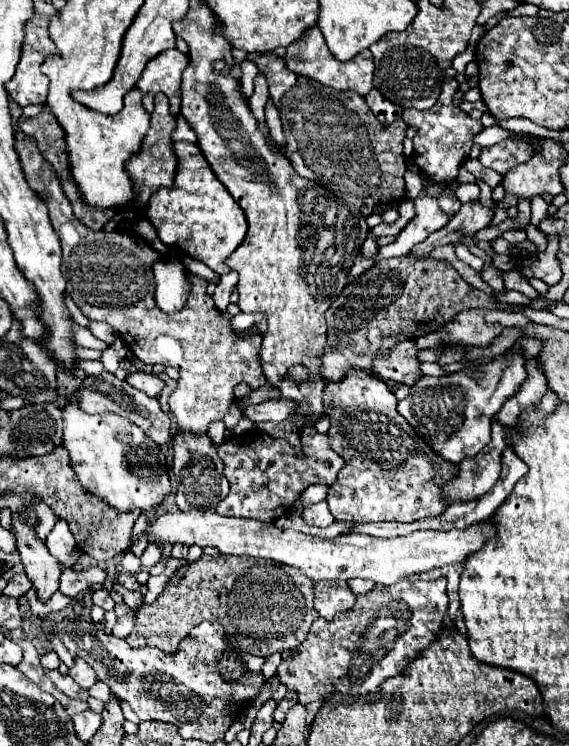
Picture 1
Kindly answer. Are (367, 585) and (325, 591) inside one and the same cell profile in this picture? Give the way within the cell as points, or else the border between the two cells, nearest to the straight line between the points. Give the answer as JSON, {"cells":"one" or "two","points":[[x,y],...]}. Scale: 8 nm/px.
{"cells":"two","points":[[347,581],[350,590],[357,597]]}

